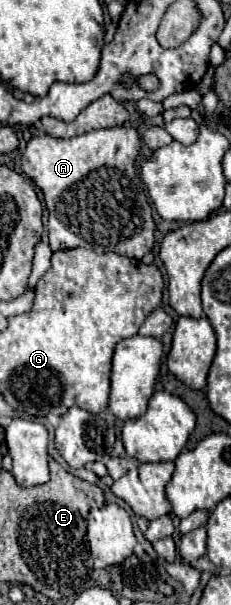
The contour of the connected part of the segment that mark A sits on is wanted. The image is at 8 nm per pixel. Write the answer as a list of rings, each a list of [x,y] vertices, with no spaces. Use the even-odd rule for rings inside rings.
[[[129,126],[93,130],[67,140],[47,134],[29,140],[21,168],[45,196],[51,250],[81,246],[95,252],[117,252],[135,260],[151,252],[155,244],[153,210],[135,168],[141,146],[137,130]]]

